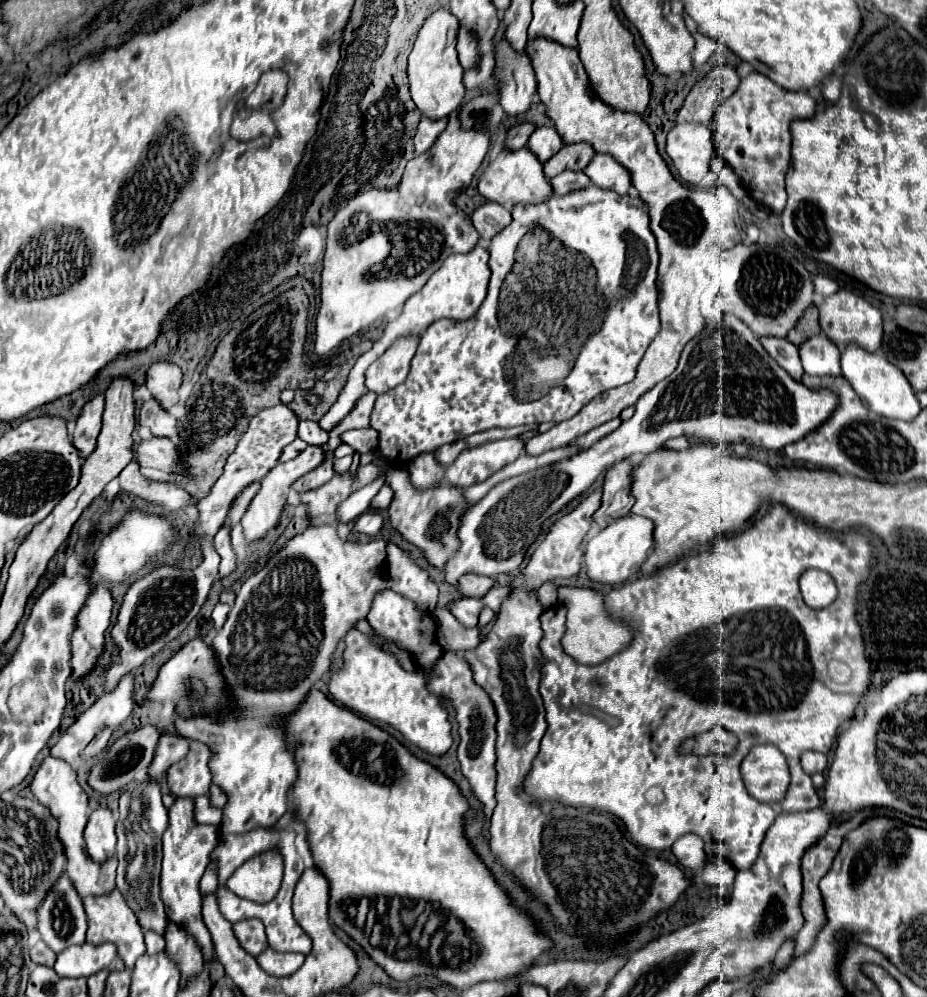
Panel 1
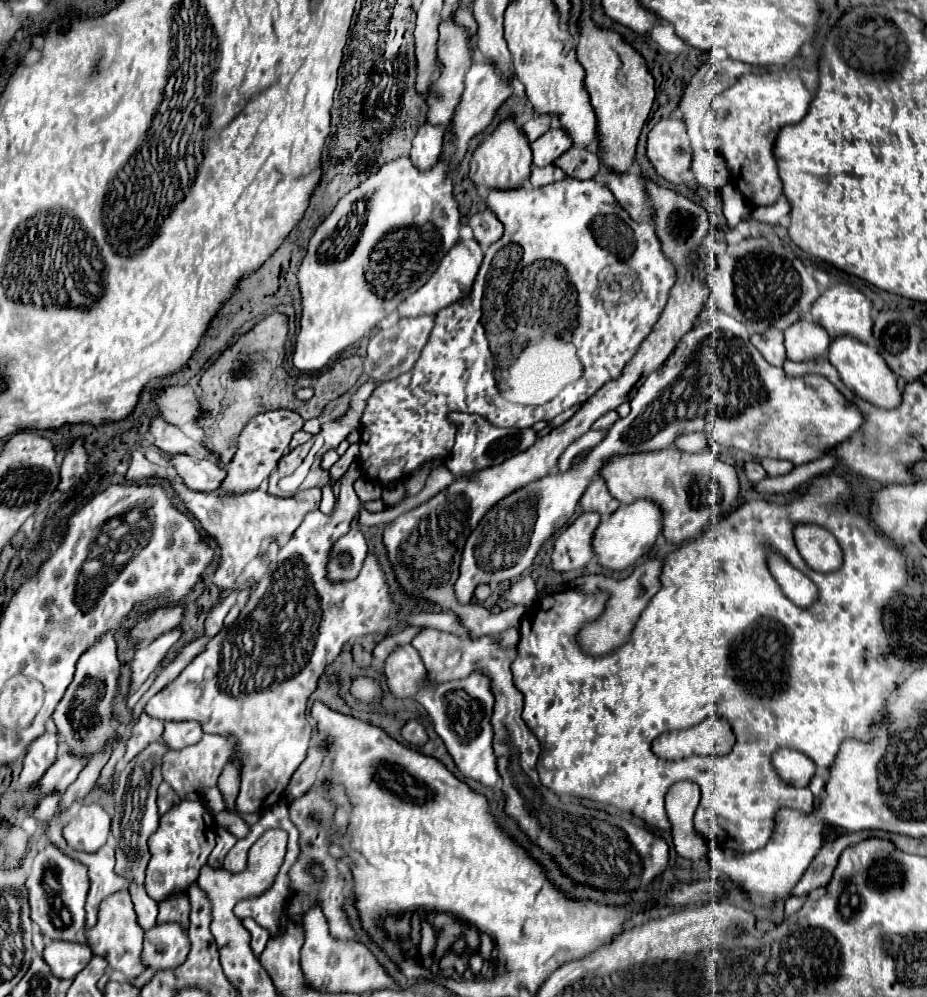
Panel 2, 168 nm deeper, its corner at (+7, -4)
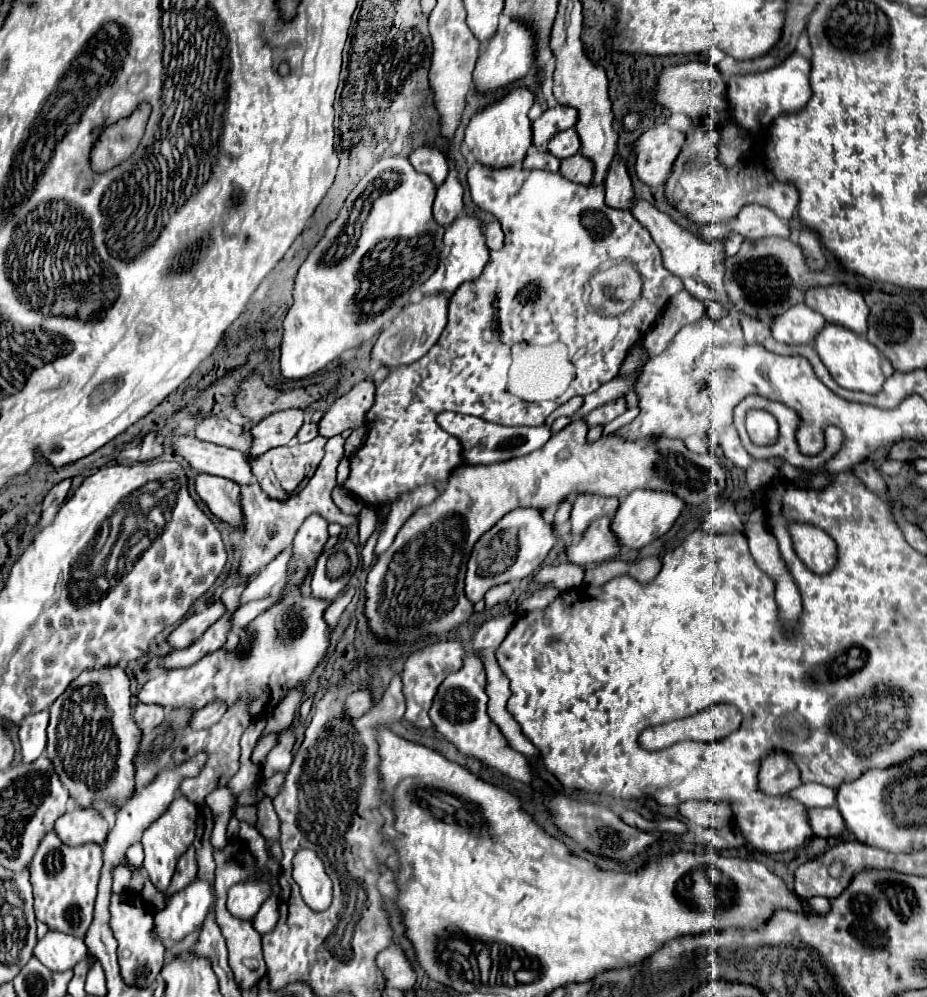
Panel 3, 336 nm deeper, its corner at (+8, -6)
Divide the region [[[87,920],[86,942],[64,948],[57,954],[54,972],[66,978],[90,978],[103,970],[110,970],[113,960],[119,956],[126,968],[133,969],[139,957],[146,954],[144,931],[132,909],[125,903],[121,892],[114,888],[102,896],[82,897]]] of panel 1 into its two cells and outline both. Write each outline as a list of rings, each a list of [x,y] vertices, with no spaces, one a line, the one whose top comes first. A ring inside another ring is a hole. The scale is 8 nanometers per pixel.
[[[115,887],[114,890],[102,896],[87,896],[82,897],[82,900],[88,924],[86,942],[93,945],[106,942],[116,944],[119,958],[124,962],[126,968],[133,969],[139,957],[146,954],[144,931],[132,909],[125,903],[121,892]]]
[[[116,944],[74,945],[64,948],[57,954],[54,972],[66,978],[90,978],[103,970],[110,970],[118,956]]]

